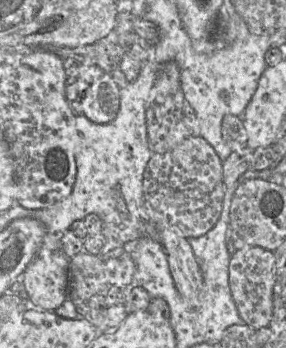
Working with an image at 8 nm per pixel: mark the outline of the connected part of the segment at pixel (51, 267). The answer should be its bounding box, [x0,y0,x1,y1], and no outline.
[23,251,69,311]

